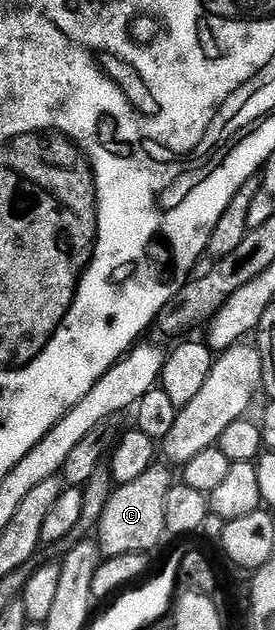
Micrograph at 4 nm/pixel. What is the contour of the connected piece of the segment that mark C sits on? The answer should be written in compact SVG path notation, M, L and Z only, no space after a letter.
M163 463L151 465L133 483L118 486L105 503L97 526L97 544L104 558L126 553L150 554L168 536L165 527L165 498L173 484L171 473Z

